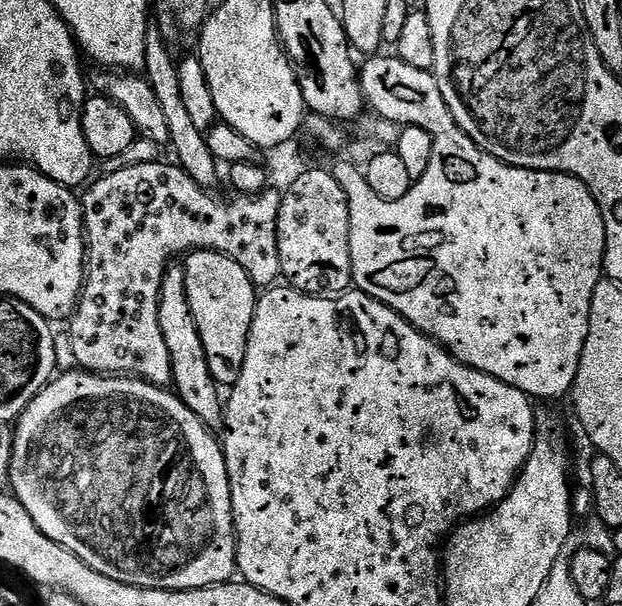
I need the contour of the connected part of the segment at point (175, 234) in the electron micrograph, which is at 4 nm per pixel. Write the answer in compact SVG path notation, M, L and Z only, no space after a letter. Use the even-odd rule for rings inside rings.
M162 161L126 165L96 181L80 197L88 256L82 296L78 299L78 308L68 321L70 353L78 360L79 370L141 377L153 385L169 386L174 376L168 343L164 343L164 331L160 331L158 297L162 294L164 275L177 258L174 256L177 253L186 255L191 251L212 249L240 263L256 287L273 286L277 282L274 280L282 277L278 246L282 193L267 187L260 193L235 192L234 197L222 197L218 201L217 192L196 183L180 164L165 165Z

